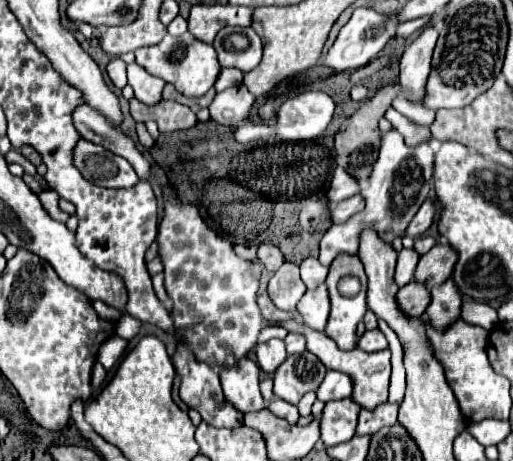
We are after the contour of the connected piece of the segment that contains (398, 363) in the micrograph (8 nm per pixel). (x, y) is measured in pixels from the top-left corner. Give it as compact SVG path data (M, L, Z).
M378 318L378 328L386 336L391 351L391 377L389 384L388 402L400 404L405 395L406 372L403 366L403 351L398 336L389 325Z

